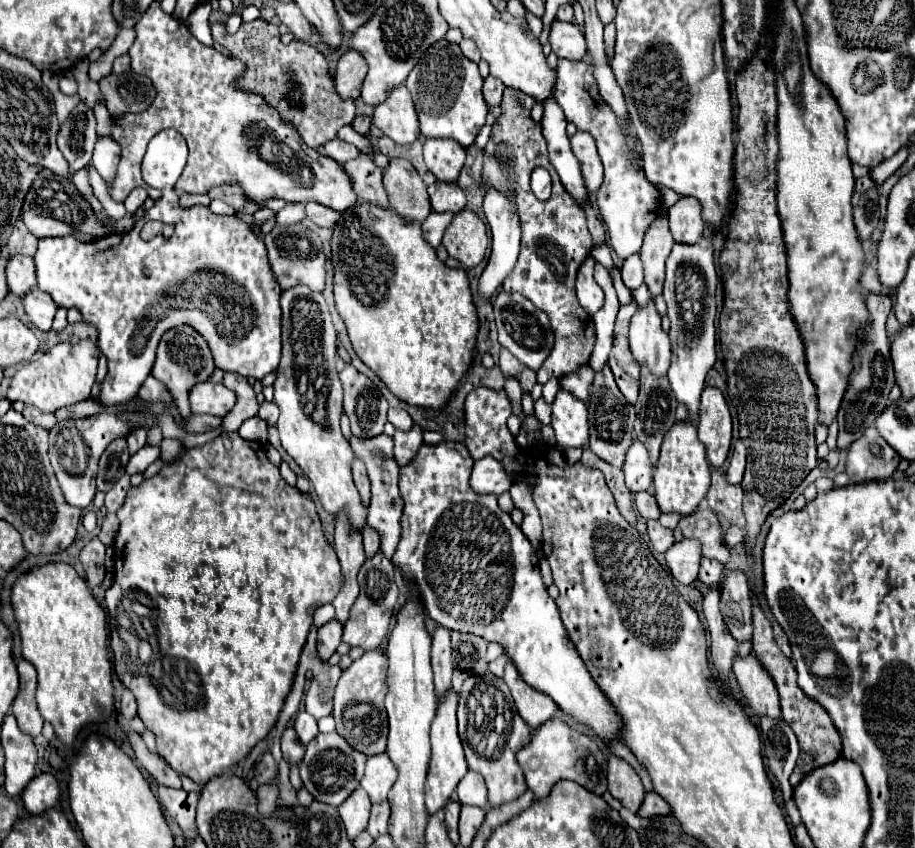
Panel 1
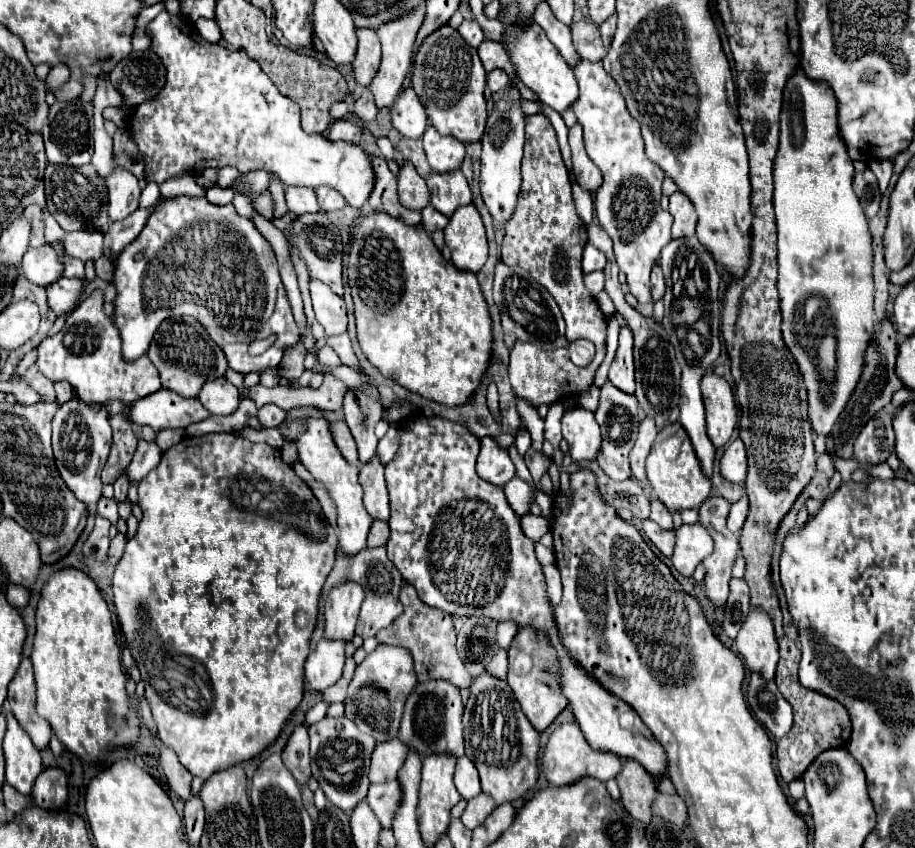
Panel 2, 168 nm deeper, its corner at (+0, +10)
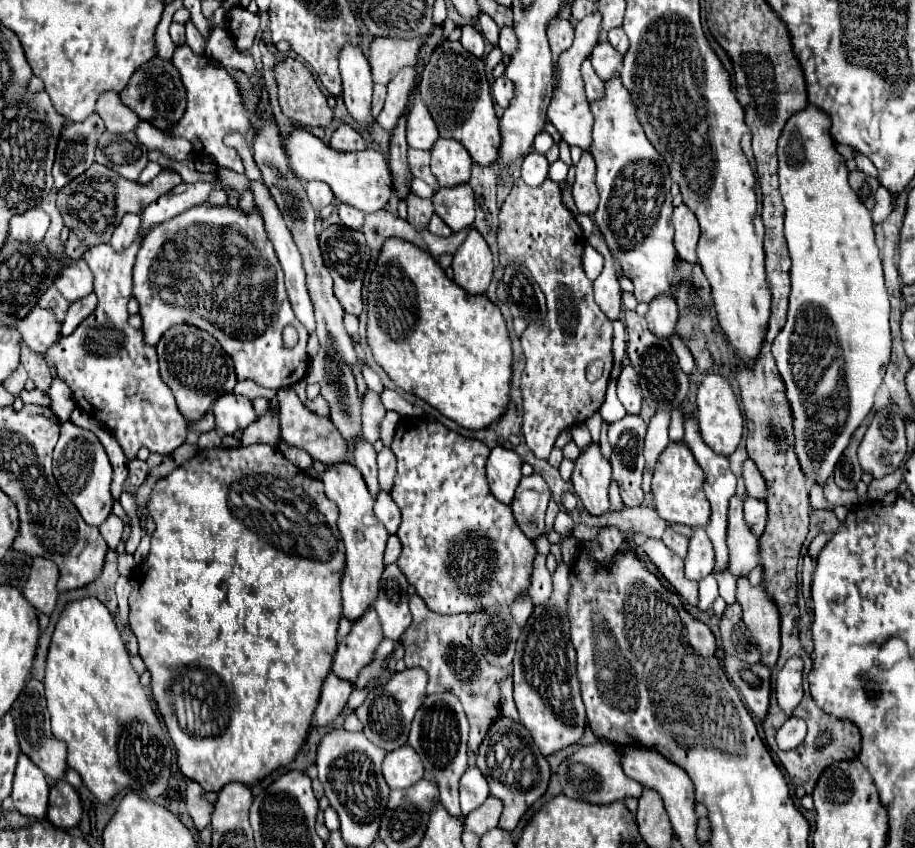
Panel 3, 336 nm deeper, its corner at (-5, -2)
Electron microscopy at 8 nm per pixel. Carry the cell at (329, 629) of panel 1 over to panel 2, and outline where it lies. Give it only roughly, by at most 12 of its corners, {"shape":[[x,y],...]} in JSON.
{"shape":[[320,641],[306,681],[324,693],[342,677],[342,641]]}

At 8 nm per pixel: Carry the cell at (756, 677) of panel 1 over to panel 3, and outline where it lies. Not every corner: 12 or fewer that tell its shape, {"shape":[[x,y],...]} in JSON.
{"shape":[[737,579],[745,627],[773,669],[781,647],[779,613],[763,587]]}

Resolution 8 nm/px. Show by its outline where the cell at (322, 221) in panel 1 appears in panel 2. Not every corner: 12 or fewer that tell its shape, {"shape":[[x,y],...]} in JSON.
{"shape":[[318,187],[322,211],[346,207],[346,199],[336,189]]}

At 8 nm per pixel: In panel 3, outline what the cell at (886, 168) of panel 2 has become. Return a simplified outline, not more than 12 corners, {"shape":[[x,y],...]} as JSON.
{"shape":[[885,187],[875,195],[873,221],[883,223],[893,211],[893,195]]}

